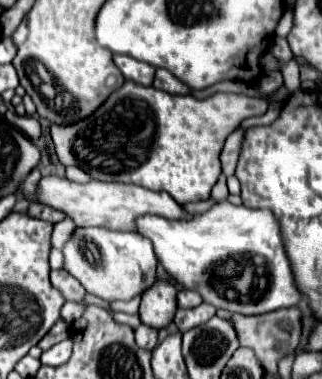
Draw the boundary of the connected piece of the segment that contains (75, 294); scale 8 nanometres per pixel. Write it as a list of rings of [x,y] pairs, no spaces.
[[[51,271],[51,283],[61,289],[61,293],[65,295],[67,301],[83,301],[83,295],[85,295],[85,289],[81,287],[81,283],[67,275],[67,271]]]

